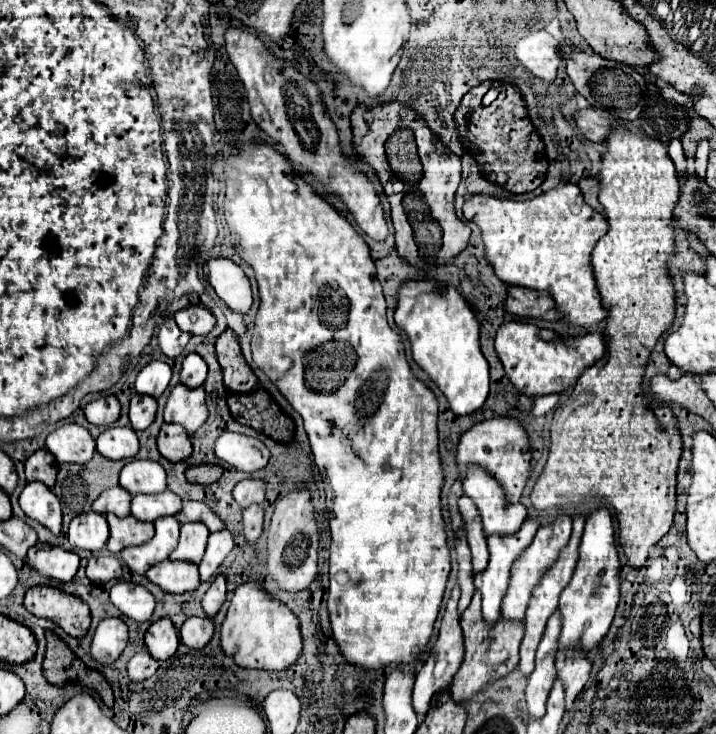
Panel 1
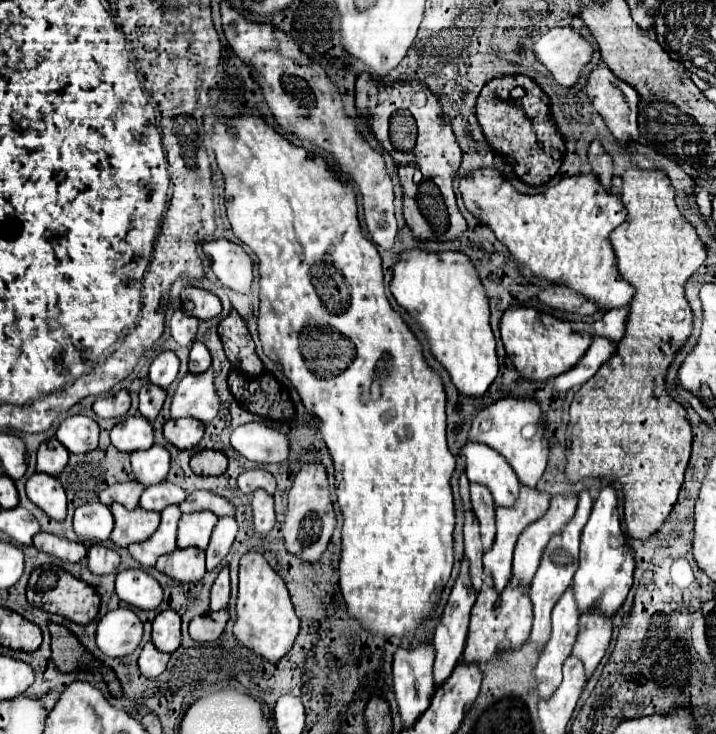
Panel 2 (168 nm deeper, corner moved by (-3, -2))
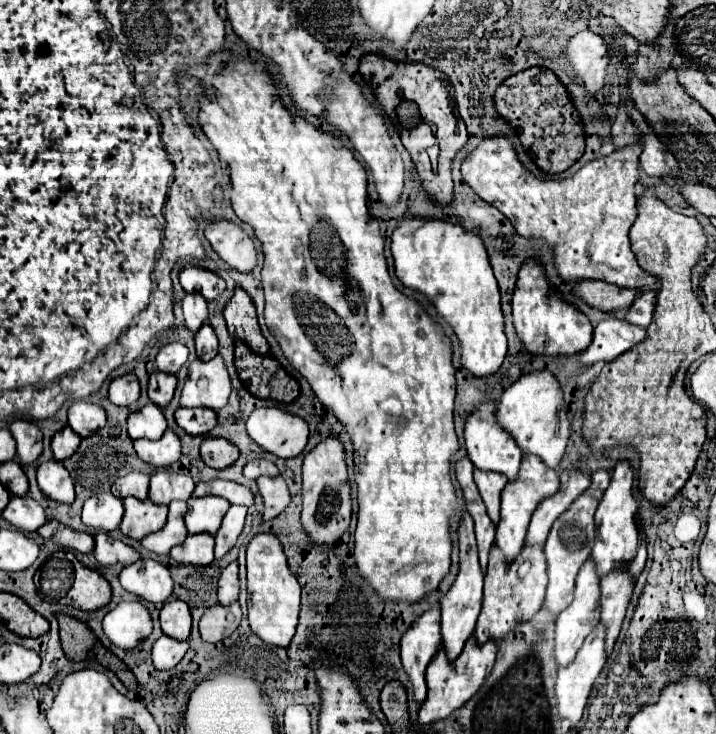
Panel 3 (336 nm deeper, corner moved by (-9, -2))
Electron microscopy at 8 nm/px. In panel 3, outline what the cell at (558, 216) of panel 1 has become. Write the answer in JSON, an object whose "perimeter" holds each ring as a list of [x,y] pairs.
{"perimeter":[[[490,138],[480,144],[464,162],[462,162],[462,178],[464,182],[484,200],[498,208],[514,226],[516,234],[526,240],[544,240],[554,252],[554,264],[558,276],[566,282],[580,280],[602,280],[620,288],[636,288],[646,290],[654,288],[656,276],[646,274],[632,250],[628,240],[628,230],[636,220],[636,182],[638,182],[638,156],[640,146],[626,146],[622,150],[614,150],[612,156],[596,158],[580,168],[574,176],[566,180],[538,180],[534,178],[516,158],[514,146],[502,138]]]}

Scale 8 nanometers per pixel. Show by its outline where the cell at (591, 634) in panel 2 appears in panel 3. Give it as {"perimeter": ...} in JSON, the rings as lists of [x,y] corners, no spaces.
{"perimeter":[[[608,574],[600,580],[600,624],[606,628],[606,654],[612,654],[620,634],[634,582],[628,574]]]}

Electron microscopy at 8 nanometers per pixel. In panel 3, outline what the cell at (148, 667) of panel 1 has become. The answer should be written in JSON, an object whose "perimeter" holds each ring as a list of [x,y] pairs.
{"perimeter":[[[160,636],[152,646],[152,662],[156,670],[172,670],[188,650],[188,642],[176,642],[174,638]]]}

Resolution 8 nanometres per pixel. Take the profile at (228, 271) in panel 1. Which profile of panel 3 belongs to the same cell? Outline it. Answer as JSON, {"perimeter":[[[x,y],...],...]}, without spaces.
{"perimeter":[[[216,222],[206,228],[206,238],[214,252],[236,272],[250,274],[256,266],[256,248],[246,232],[232,222]]]}

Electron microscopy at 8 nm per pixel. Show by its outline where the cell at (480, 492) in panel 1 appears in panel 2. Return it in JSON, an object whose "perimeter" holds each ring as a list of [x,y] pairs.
{"perimeter":[[[466,442],[462,446],[466,456],[466,474],[470,482],[486,484],[494,496],[496,506],[512,506],[518,498],[520,482],[514,470],[510,470],[506,458],[490,446],[482,446],[480,442]]]}

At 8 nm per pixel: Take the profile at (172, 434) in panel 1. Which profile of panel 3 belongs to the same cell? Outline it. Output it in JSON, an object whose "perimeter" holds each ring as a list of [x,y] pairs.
{"perimeter":[[[176,410],[176,422],[182,430],[186,430],[190,436],[204,436],[216,426],[216,412],[214,410]]]}

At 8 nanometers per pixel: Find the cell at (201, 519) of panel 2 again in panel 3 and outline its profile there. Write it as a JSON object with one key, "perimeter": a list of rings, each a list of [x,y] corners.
{"perimeter":[[[204,496],[204,498],[190,498],[188,512],[186,512],[186,528],[188,534],[210,534],[214,536],[220,528],[224,514],[228,512],[230,504],[224,498]]]}

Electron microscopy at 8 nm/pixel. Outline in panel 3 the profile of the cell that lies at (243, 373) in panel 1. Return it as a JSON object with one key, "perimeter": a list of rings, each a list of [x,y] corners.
{"perimeter":[[[240,286],[236,288],[228,306],[224,308],[224,318],[228,324],[228,332],[234,340],[242,340],[252,352],[260,356],[268,354],[268,342],[260,332],[254,302]]]}

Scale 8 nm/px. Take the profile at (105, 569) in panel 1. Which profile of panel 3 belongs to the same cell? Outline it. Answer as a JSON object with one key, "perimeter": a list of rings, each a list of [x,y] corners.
{"perimeter":[[[106,532],[96,534],[94,542],[96,542],[94,556],[96,556],[98,562],[104,562],[106,566],[108,564],[124,564],[124,566],[128,566],[128,564],[140,560],[140,554],[134,548],[130,548],[122,540],[110,538]]]}

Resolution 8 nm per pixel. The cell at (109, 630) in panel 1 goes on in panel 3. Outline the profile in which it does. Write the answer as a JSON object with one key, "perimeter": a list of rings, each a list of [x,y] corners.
{"perimeter":[[[138,600],[120,602],[104,616],[102,626],[108,640],[122,650],[136,648],[152,634],[152,618]]]}

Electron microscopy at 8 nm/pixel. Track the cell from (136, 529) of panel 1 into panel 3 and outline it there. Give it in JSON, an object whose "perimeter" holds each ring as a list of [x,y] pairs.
{"perimeter":[[[132,496],[124,498],[124,518],[120,530],[132,540],[142,540],[148,534],[154,534],[164,528],[168,506],[156,506],[150,500],[140,502]]]}

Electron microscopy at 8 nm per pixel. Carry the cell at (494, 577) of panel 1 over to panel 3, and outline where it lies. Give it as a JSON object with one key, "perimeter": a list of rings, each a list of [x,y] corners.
{"perimeter":[[[524,456],[522,458],[522,468],[518,474],[518,480],[512,482],[512,486],[506,486],[502,490],[502,510],[500,510],[500,524],[496,528],[496,540],[494,546],[498,546],[506,558],[506,562],[514,562],[524,546],[524,538],[526,538],[526,530],[528,530],[528,522],[532,512],[538,508],[538,504],[550,496],[554,496],[558,492],[560,480],[556,476],[554,470],[548,470],[548,466],[544,466],[540,462],[540,458],[532,458]]]}

